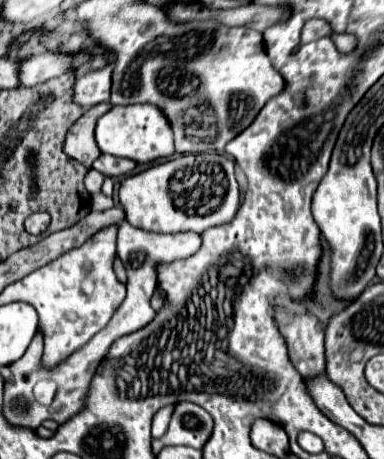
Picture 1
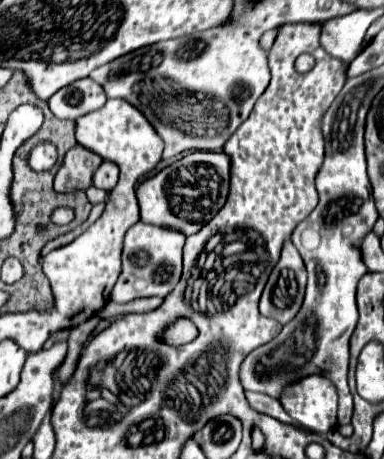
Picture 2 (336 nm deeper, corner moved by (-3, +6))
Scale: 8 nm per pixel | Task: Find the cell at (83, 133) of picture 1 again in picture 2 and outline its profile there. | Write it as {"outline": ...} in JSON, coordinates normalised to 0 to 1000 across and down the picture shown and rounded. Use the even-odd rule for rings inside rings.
{"outline":[[[211,316],[180,325],[164,342],[164,359],[143,381],[143,416],[180,420],[201,412],[227,412],[237,403],[242,373],[263,359],[263,342]]]}

